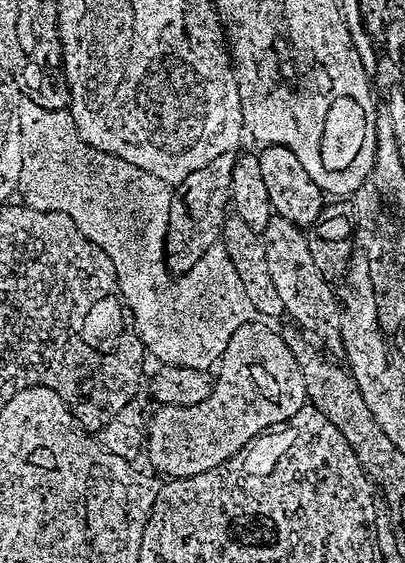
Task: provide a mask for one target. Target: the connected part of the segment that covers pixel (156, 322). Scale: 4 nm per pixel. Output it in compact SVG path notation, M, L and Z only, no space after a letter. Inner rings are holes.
M27 97L21 98L19 109L22 173L18 191L21 196L24 194L24 206L66 213L91 243L97 243L108 254L116 270L120 294L132 310L136 332L151 358L153 355L154 358L160 359L156 361L164 365L177 363L203 371L215 368L224 356L226 345L230 345L230 337L234 337L239 327L253 322L254 319L252 306L242 289L242 281L238 281L238 273L234 273L234 261L230 261L224 246L211 247L189 271L171 279L167 266L161 265L161 248L143 247L140 244L140 235L146 234L148 227L159 232L166 222L164 210L170 195L162 180L155 179L148 171L138 169L118 157L86 145L76 131L74 121L67 110L42 109L42 105ZM151 207L156 210L153 215L148 212ZM158 265L160 268L152 271L152 267Z

